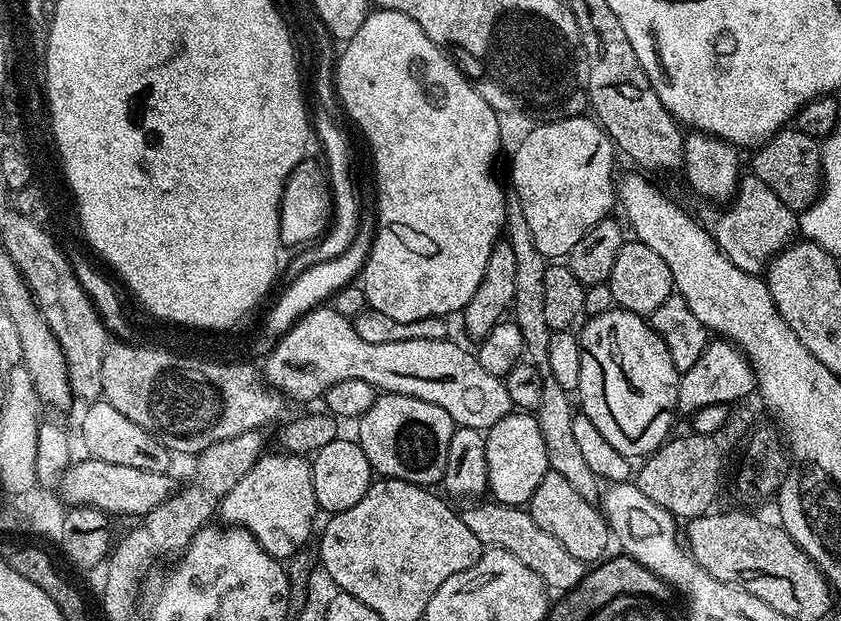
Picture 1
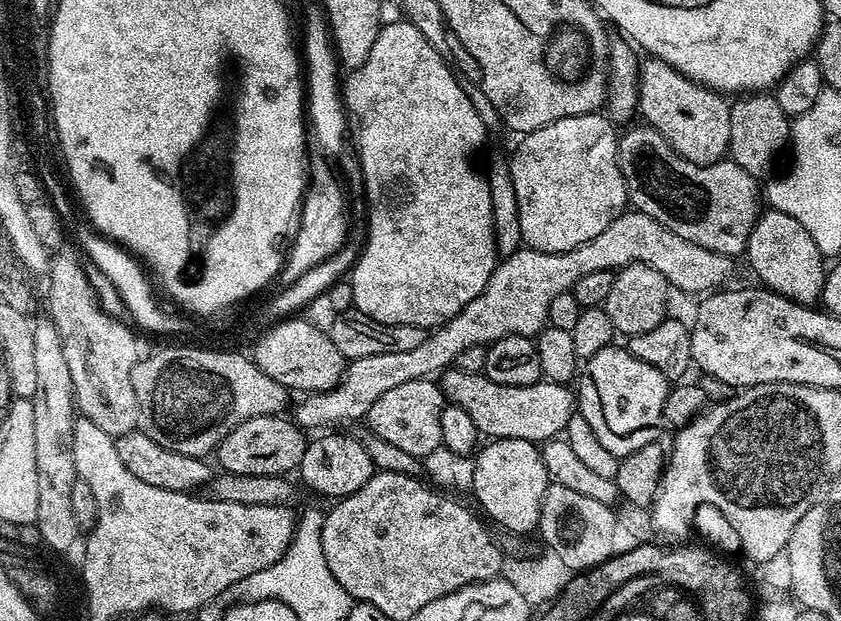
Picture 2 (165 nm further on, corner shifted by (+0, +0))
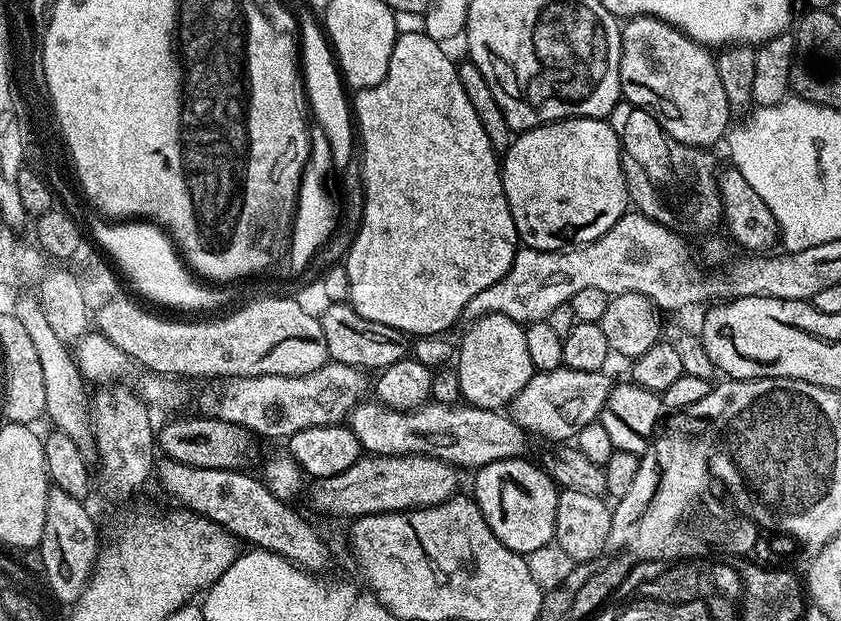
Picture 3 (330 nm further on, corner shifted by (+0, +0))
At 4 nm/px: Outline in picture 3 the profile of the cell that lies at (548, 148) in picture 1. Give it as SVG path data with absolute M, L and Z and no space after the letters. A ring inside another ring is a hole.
M590 116L556 120L519 133L503 153L504 193L523 247L558 252L569 246L589 244L602 238L602 234L629 211L628 184L620 163L620 138L617 129L608 123L607 119Z

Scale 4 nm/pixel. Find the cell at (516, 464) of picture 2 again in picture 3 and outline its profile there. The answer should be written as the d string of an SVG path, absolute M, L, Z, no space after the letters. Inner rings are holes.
M499 460L475 469L474 499L482 510L490 530L510 550L527 554L553 543L556 527L554 514L558 510L560 492L551 475L544 473L530 460Z

